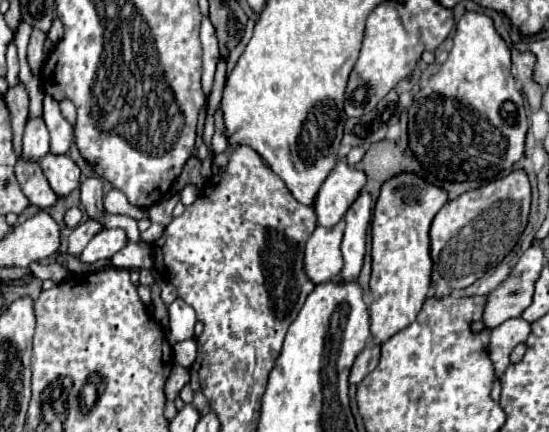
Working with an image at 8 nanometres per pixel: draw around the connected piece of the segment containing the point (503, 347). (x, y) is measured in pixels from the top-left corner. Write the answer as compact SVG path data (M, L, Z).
M507 319L507 323L501 323L491 331L491 343L489 343L489 355L495 365L495 377L499 379L503 371L509 367L509 353L527 339L529 335L529 323L525 319Z

